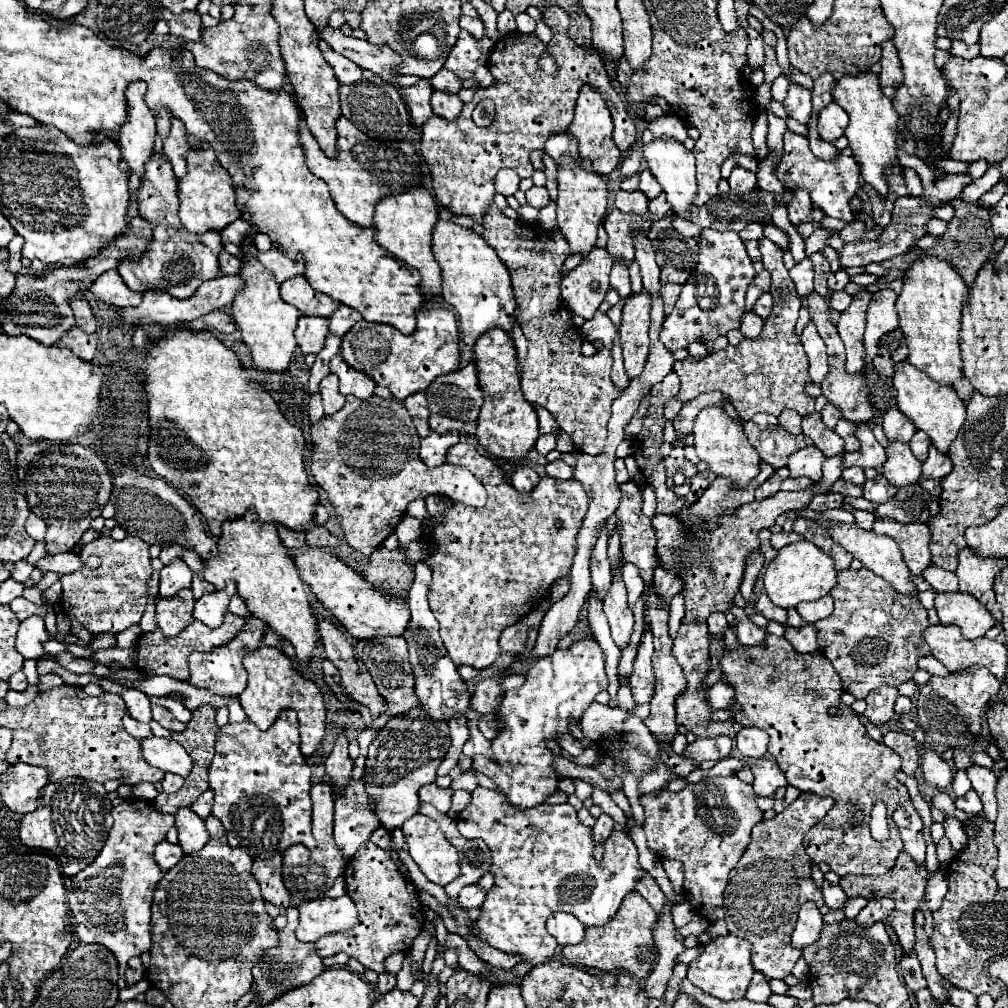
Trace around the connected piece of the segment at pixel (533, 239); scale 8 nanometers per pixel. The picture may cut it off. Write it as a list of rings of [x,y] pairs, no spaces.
[[[494,203],[490,205],[490,211],[486,211],[482,219],[482,227],[484,227],[482,237],[498,253],[498,257],[504,259],[504,265],[510,271],[512,291],[518,305],[516,317],[528,339],[528,355],[522,365],[522,381],[520,381],[526,401],[548,409],[554,415],[558,427],[572,437],[578,451],[588,453],[588,455],[602,453],[602,447],[606,443],[606,423],[610,419],[610,405],[620,395],[620,391],[610,381],[610,367],[612,367],[610,351],[600,349],[594,357],[584,357],[580,353],[582,335],[572,325],[572,317],[574,317],[572,311],[566,311],[566,307],[562,307],[562,319],[558,315],[560,305],[562,305],[562,297],[560,297],[562,275],[560,275],[560,265],[556,259],[562,259],[562,265],[564,265],[566,257],[570,255],[570,247],[564,235],[560,231],[544,231],[536,223],[520,223],[520,221],[508,219],[502,215],[502,211]]]

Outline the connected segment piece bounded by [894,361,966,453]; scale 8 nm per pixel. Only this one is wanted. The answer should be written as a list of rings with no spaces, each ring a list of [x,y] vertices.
[[[908,361],[896,363],[894,371],[894,389],[896,389],[896,399],[898,399],[898,409],[914,421],[916,429],[922,429],[928,433],[930,441],[942,451],[948,453],[950,443],[954,441],[956,433],[966,421],[966,409],[964,401],[956,395],[956,391],[950,385],[942,385],[934,379],[930,379],[926,373],[920,369],[914,369]]]

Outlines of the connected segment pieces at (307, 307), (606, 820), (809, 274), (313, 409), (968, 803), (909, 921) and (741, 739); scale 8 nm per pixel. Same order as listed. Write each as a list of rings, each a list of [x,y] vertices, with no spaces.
[[[296,275],[280,285],[280,295],[286,303],[294,305],[302,315],[316,315],[316,317],[330,317],[340,303],[330,299],[328,295],[314,291],[304,275]]]
[[[600,815],[600,817],[596,819],[596,825],[592,827],[592,839],[594,839],[594,843],[600,845],[602,841],[606,841],[606,839],[610,837],[610,833],[612,833],[612,827],[614,827],[612,817]]]
[[[808,257],[790,269],[790,277],[796,283],[800,297],[810,295],[814,291],[814,269],[812,269],[812,261]]]
[[[316,393],[316,395],[312,395],[312,399],[310,399],[310,405],[308,405],[308,417],[310,417],[310,423],[314,425],[314,423],[318,423],[318,419],[322,419],[324,417],[324,409],[322,409],[322,399],[320,399],[320,395]]]
[[[970,789],[964,797],[954,799],[954,805],[956,805],[956,809],[960,809],[960,811],[964,811],[964,813],[970,813],[970,815],[982,813],[982,801],[978,799],[978,795],[976,795],[972,789]]]
[[[902,851],[902,855],[898,857],[896,865],[886,873],[886,875],[848,875],[840,879],[840,887],[848,897],[890,897],[896,901],[896,909],[888,915],[886,923],[894,929],[894,933],[900,939],[900,945],[904,951],[912,951],[914,949],[914,911],[918,907],[918,903],[924,899],[924,889],[926,889],[926,881],[928,881],[928,869],[926,867],[918,867],[914,865],[914,859],[910,859],[910,855],[906,855]]]
[[[742,727],[742,731],[736,735],[736,747],[748,759],[764,757],[768,749],[768,735],[758,727]]]

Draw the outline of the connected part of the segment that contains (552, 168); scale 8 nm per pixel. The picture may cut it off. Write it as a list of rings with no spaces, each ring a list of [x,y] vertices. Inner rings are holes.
[[[542,155],[542,163],[544,163],[544,173],[546,173],[546,189],[550,193],[550,199],[554,201],[558,195],[556,189],[556,163],[554,159],[550,159],[550,155]]]

